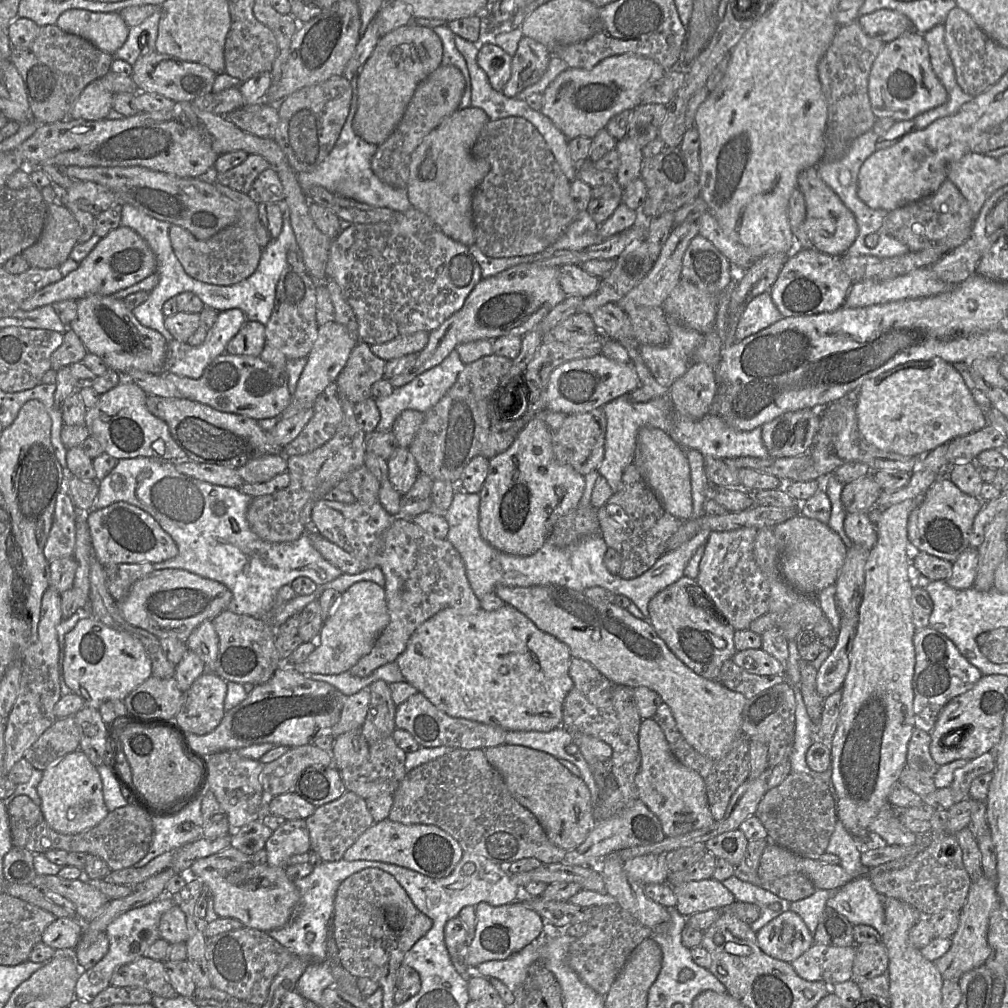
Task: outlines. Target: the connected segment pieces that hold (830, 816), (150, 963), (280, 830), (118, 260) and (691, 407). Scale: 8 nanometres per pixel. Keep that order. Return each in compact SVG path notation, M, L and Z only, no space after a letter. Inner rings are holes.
M790 772L777 786L767 790L755 815L777 845L802 858L819 859L826 852L838 821L836 800L829 786L806 773Z
M145 956L117 968L111 976L110 985L141 987L164 998L178 995L168 979L164 962Z
M304 819L286 820L274 830L265 844L266 863L286 868L291 856L310 852L310 837Z
M119 226L102 237L92 251L85 257L76 270L55 283L36 291L21 304L22 310L33 310L37 307L62 300L79 300L90 295L113 295L128 288L156 271L156 258L146 241L134 230Z
M705 362L694 363L669 389L675 408L694 420L712 410L717 392L716 368Z

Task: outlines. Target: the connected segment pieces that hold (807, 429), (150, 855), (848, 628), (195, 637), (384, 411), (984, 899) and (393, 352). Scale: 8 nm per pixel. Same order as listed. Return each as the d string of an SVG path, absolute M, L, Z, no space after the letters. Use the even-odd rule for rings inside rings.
M800 409L764 424L761 436L770 457L796 457L813 447L819 425L819 409Z
M201 798L172 814L153 818L154 834L149 852L133 867L143 867L165 852L179 850L183 846L203 838L202 824ZM186 822L193 824L189 831L183 830L183 824Z
M842 617L839 638L830 656L820 667L816 677L816 688L822 698L842 689L850 666L850 653L857 632L858 617Z
M205 620L186 640L187 649L197 654L205 665L205 672L216 672L219 638L211 620Z
M454 349L439 365L418 375L406 385L395 388L391 395L375 398L376 405L380 411L380 421L375 431L383 432L391 430L395 420L404 410L417 410L425 414L435 406L454 385L464 367L465 364L461 361L459 353Z
M982 875L972 881L966 902L960 911L958 929L951 938L951 946L943 956L933 962L943 979L958 981L964 973L985 964L990 954L987 941L989 918L991 912L998 908L1002 908L1002 905L997 894L996 880Z
M418 331L413 334L396 337L382 344L370 345L370 347L374 355L389 361L411 353L418 354L425 348L428 340L429 332Z

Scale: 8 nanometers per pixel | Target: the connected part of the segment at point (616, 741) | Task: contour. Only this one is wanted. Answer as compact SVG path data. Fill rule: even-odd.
M572 657L569 675L574 684L563 702L563 720L561 727L573 736L573 741L577 735L590 735L603 740L612 748L610 758L601 761L598 760L590 766L598 788L598 800L593 808L595 824L596 820L604 820L617 815L638 798L636 797L635 776L641 763L638 740L642 718L638 713L633 688L609 680L589 662Z

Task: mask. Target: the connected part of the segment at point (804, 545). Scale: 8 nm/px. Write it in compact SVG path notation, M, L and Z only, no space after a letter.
M797 515L773 528L780 550L780 569L786 582L798 592L815 596L835 584L844 565L847 547L828 524Z

